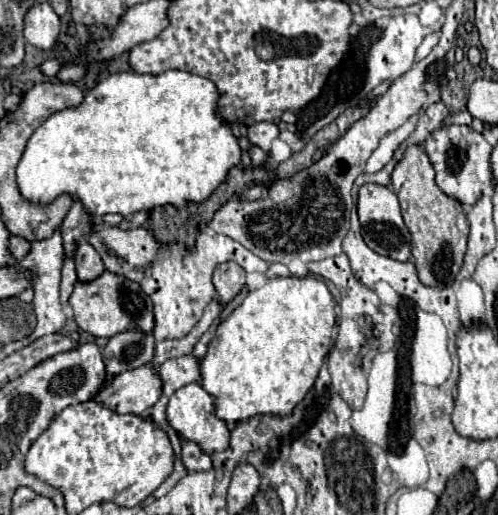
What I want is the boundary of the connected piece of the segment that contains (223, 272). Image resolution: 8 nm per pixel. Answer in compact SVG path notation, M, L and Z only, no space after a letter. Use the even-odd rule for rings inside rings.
M233 261L217 265L213 273L213 285L217 289L217 299L221 303L229 303L245 285L245 271Z

